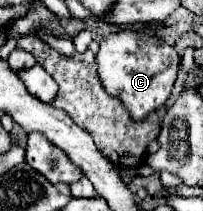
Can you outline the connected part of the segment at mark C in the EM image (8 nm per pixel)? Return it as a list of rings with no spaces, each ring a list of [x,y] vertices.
[[[122,29],[118,33],[110,33],[100,41],[96,61],[98,61],[98,75],[106,91],[110,95],[120,97],[134,119],[144,119],[148,113],[162,107],[170,97],[180,57],[174,51],[174,47],[166,45],[160,39],[144,37],[132,29]]]

